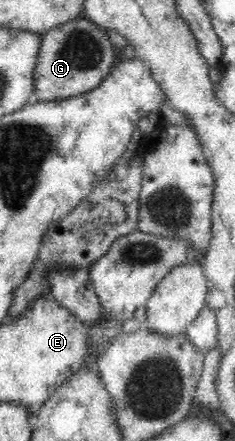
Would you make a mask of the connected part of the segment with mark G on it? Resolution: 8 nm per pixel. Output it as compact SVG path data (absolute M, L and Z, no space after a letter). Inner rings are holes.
M76 18L51 28L41 34L40 50L34 69L35 102L67 99L71 96L90 92L106 76L110 76L119 51L114 47L105 29L86 18Z

